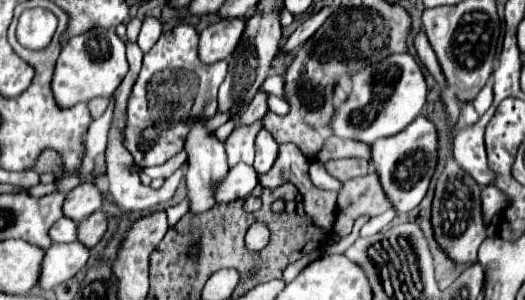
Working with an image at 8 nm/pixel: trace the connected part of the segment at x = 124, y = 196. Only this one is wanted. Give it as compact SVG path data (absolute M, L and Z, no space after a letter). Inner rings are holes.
M127 40L125 44L127 44L129 72L127 72L127 76L123 78L123 82L119 84L119 88L113 94L115 110L113 110L113 122L111 122L111 128L109 128L109 144L107 144L107 180L109 180L109 196L111 196L115 206L119 206L123 210L145 210L155 206L155 204L159 204L159 202L165 202L165 200L169 200L173 196L173 192L175 192L175 188L177 188L181 181L181 176L183 176L183 170L177 170L175 174L165 180L158 190L152 189L150 186L144 186L140 181L139 174L131 172L131 166L135 162L131 152L127 152L127 148L123 144L123 132L125 132L125 124L127 124L127 100L129 100L131 88L133 88L137 76L139 76L143 52L137 46L137 42L129 42Z

